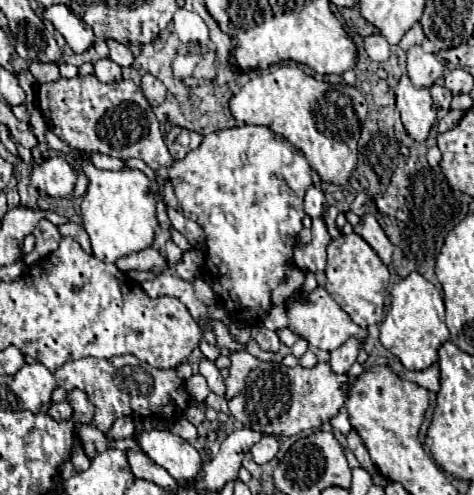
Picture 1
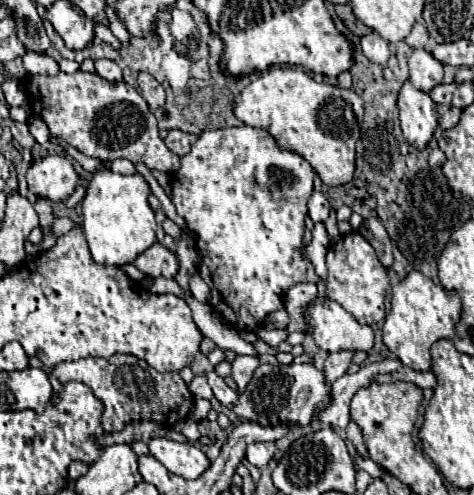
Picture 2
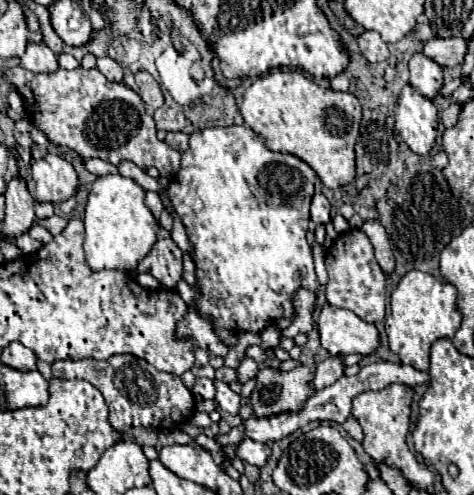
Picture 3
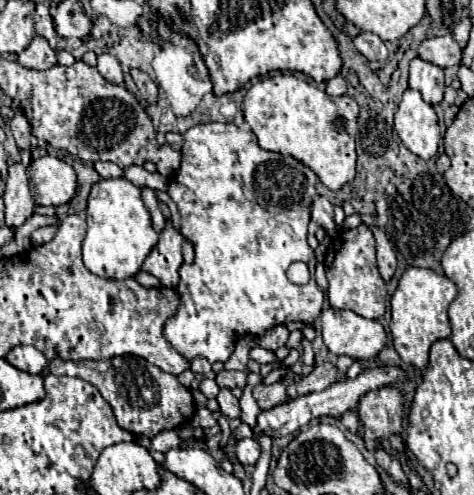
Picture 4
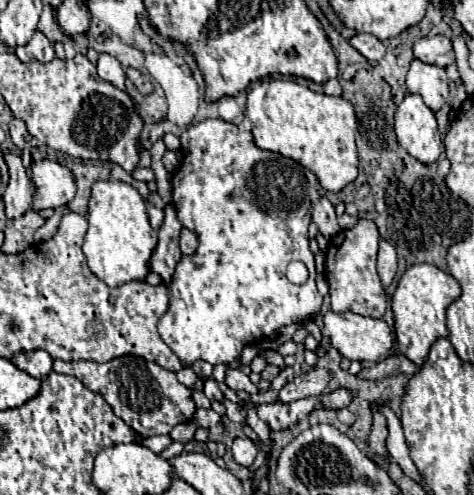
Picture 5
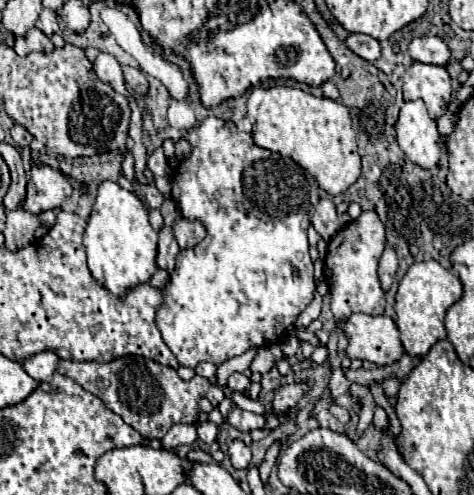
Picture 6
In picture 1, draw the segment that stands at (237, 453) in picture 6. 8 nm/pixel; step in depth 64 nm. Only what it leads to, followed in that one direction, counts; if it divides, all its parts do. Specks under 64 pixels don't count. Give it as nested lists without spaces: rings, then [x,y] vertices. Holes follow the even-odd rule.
[[[262,436],[260,442],[252,446],[252,456],[256,464],[266,464],[270,462],[278,452],[278,440],[276,436]]]

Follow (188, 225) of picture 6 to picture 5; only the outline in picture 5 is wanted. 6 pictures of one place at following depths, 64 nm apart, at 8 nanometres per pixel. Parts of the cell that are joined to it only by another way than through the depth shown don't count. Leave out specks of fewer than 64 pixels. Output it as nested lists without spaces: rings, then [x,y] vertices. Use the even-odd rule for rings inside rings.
[[[182,228],[182,234],[180,234],[180,250],[182,250],[182,254],[192,256],[196,252],[196,244],[198,244],[196,236],[192,236],[192,232]]]

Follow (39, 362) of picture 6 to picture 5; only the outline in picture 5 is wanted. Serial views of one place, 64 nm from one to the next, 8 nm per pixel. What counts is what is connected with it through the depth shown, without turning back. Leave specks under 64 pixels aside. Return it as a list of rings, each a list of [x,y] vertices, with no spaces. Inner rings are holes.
[[[30,350],[30,352],[18,352],[12,358],[12,364],[18,366],[20,370],[28,372],[34,378],[44,378],[52,370],[52,358],[44,350]]]

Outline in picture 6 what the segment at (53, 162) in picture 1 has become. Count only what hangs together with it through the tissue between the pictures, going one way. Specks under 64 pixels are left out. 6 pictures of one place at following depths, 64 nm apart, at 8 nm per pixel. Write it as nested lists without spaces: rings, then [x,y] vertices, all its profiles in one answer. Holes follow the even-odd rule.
[[[38,164],[30,170],[30,184],[24,198],[24,210],[40,214],[44,210],[60,208],[62,202],[72,194],[72,182],[58,168]]]

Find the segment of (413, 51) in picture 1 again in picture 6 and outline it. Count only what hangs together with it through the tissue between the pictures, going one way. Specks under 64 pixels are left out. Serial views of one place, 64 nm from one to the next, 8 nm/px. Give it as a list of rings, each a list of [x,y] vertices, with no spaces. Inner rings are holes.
[[[414,62],[404,72],[404,100],[422,98],[434,120],[446,112],[450,94],[452,84],[444,66]]]

